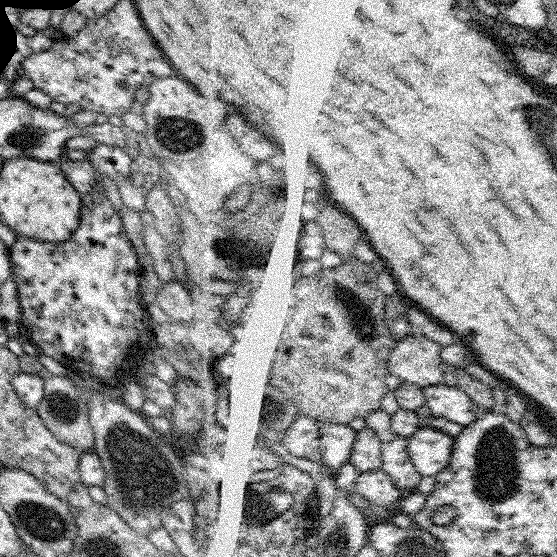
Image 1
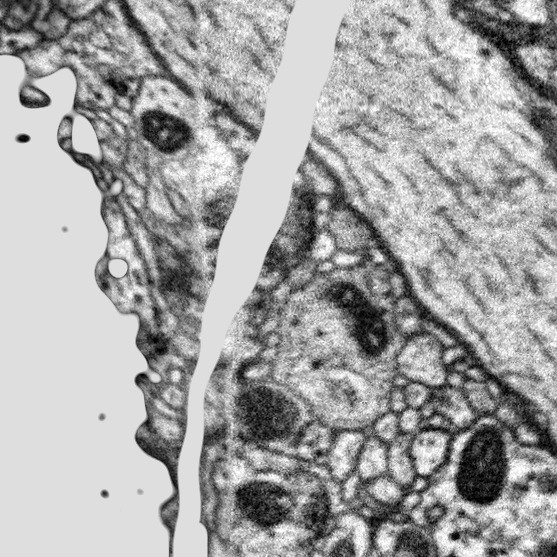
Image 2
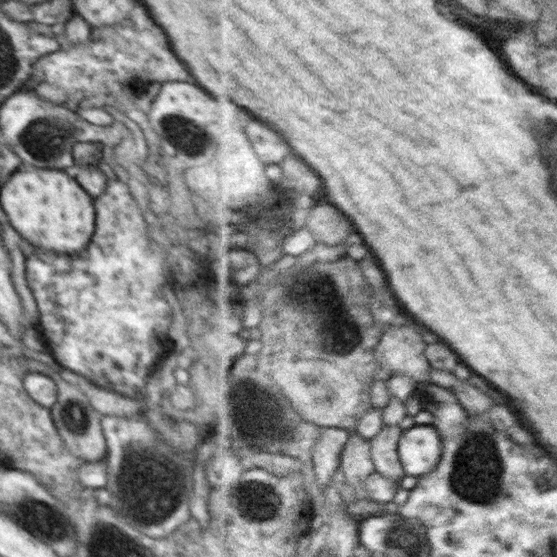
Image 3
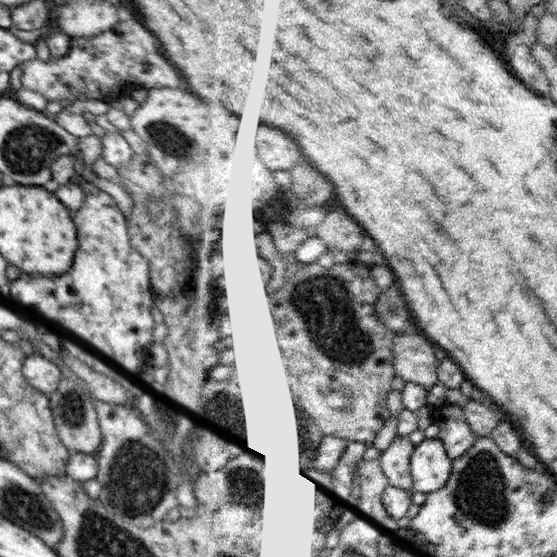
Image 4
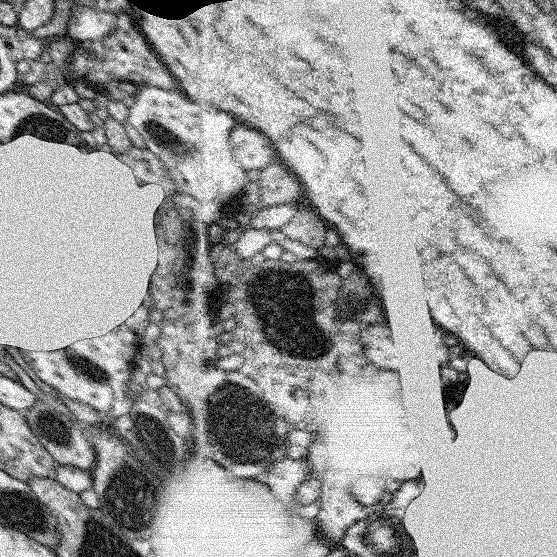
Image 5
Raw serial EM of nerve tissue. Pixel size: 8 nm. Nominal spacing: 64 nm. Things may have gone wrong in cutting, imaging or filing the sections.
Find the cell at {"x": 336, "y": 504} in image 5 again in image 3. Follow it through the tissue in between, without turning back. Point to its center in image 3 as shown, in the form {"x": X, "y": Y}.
{"x": 358, "y": 464}

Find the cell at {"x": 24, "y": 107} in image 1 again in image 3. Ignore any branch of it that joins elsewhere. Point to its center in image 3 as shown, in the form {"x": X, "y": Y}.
{"x": 43, "y": 133}

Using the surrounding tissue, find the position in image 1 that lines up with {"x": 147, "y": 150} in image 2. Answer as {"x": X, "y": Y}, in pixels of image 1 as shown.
{"x": 155, "y": 152}

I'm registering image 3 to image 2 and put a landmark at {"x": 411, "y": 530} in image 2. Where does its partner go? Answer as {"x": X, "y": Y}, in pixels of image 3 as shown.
{"x": 402, "y": 528}

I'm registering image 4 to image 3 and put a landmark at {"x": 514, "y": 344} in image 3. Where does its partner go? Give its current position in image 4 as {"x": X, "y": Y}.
{"x": 516, "y": 357}

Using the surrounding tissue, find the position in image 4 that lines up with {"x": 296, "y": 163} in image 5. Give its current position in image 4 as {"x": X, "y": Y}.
{"x": 325, "y": 165}

